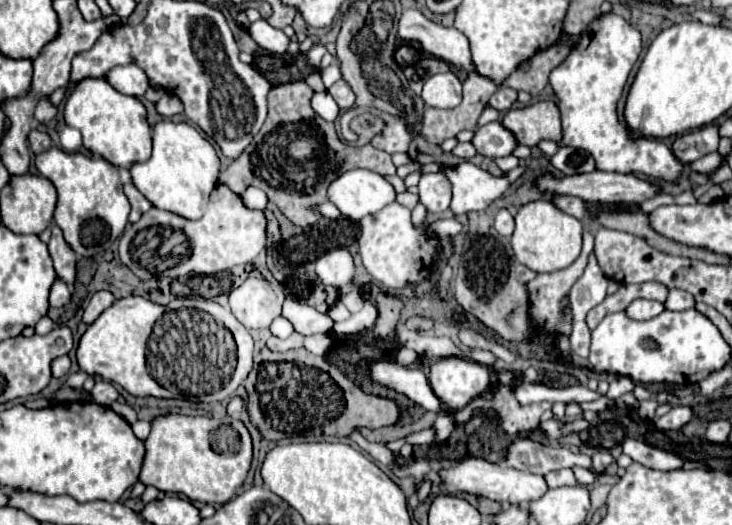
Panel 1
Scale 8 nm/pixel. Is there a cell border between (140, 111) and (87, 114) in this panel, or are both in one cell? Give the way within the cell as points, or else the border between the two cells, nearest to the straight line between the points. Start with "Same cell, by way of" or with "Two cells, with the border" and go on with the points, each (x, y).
Same cell, by way of (113, 111)

